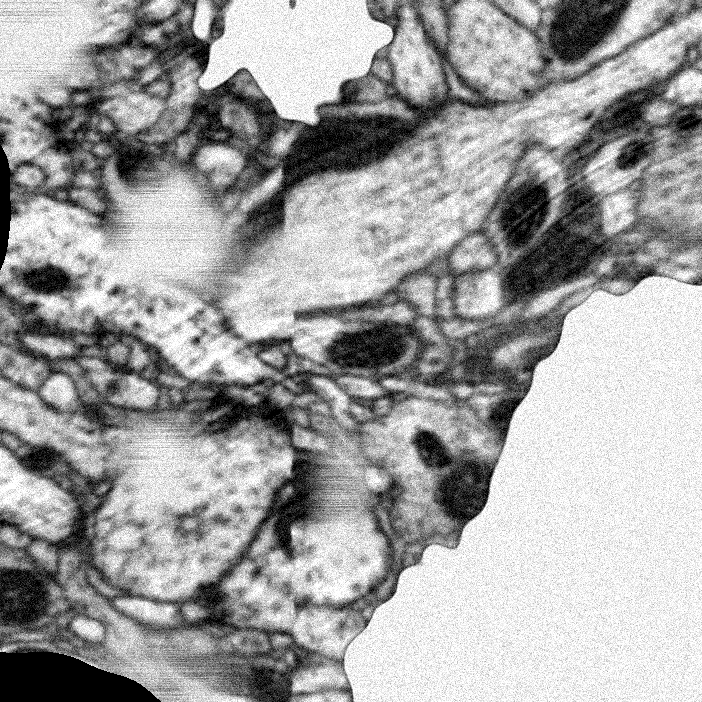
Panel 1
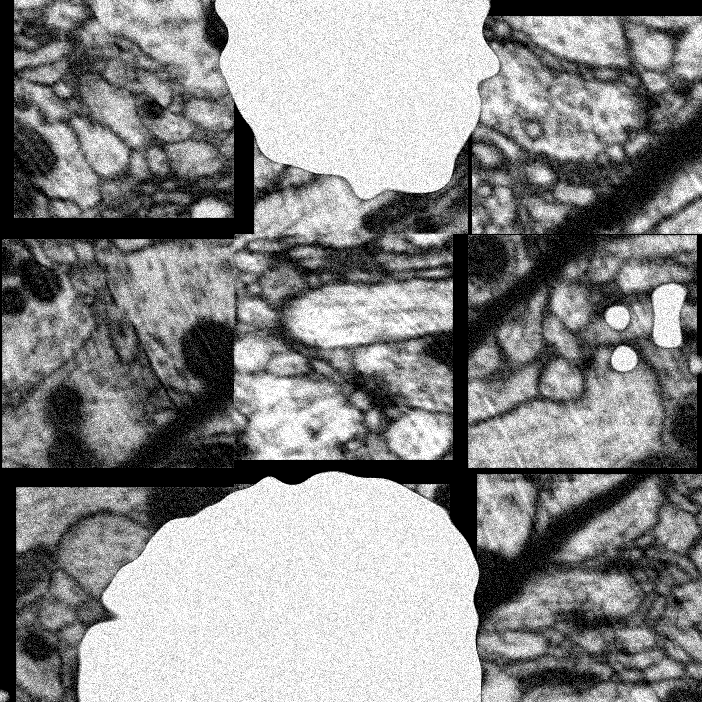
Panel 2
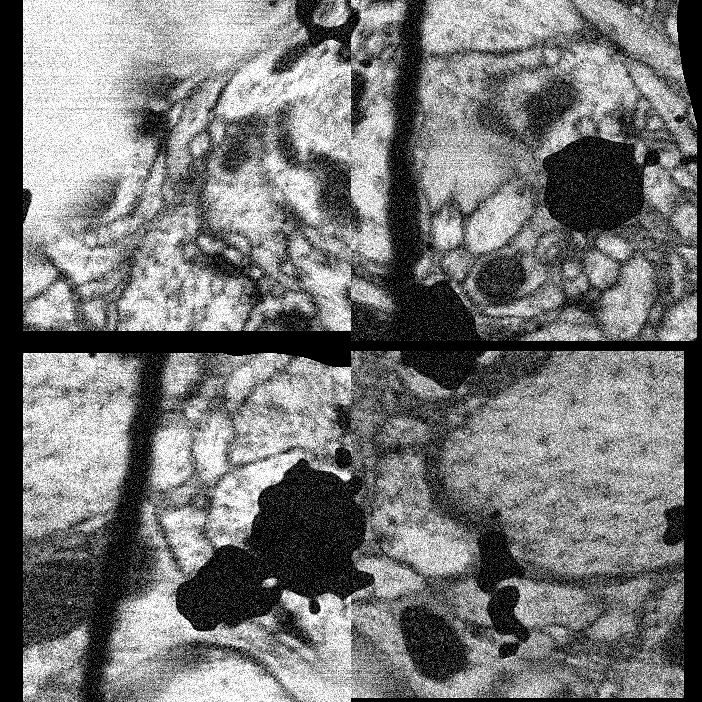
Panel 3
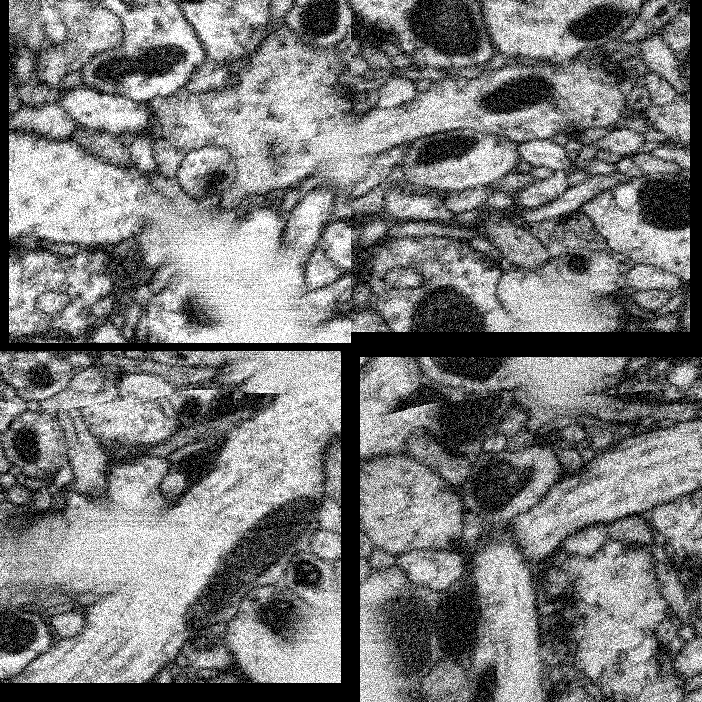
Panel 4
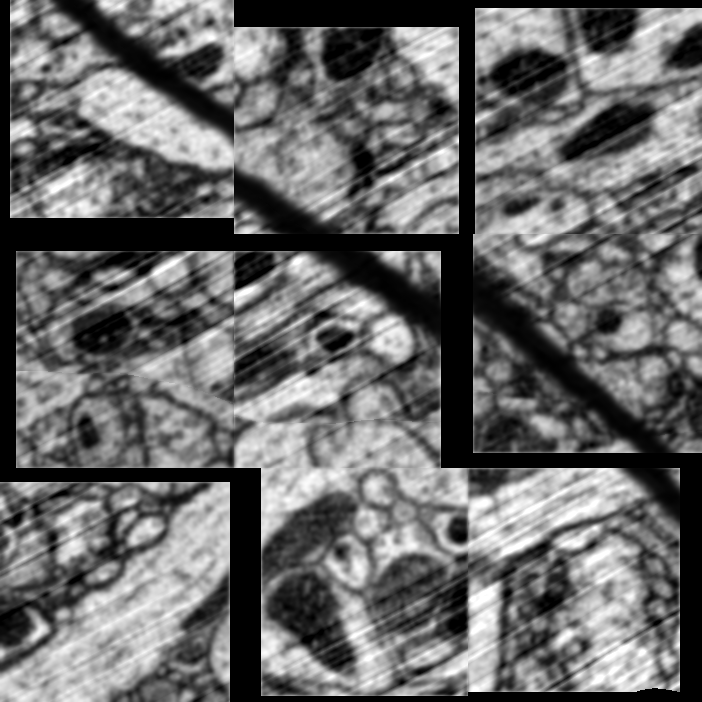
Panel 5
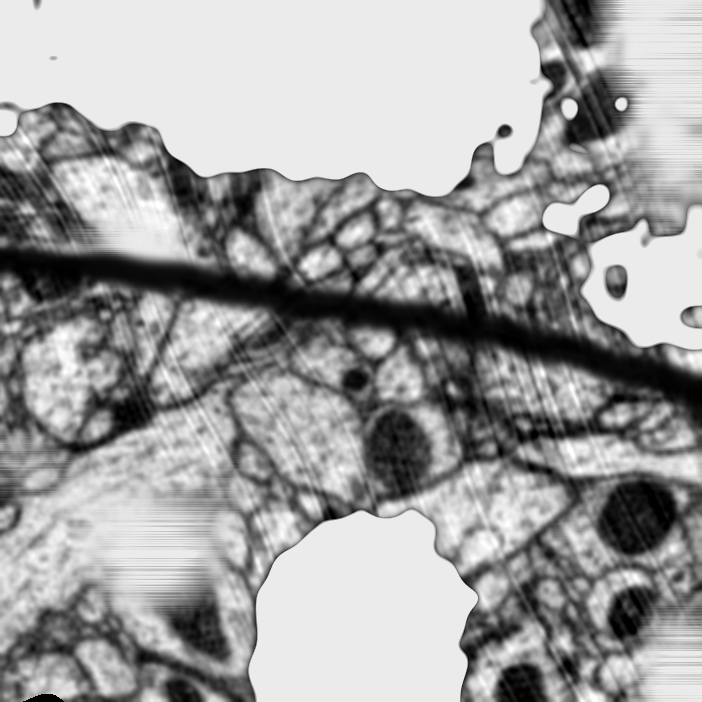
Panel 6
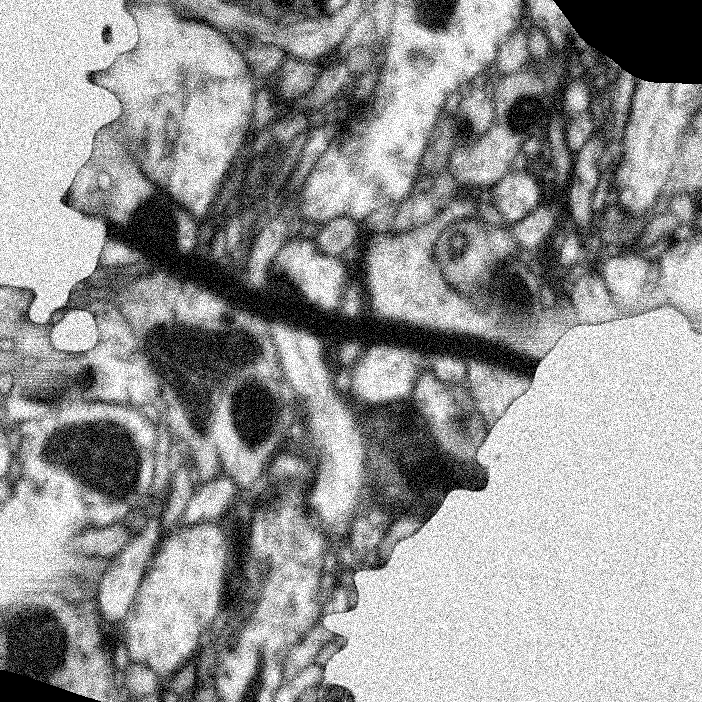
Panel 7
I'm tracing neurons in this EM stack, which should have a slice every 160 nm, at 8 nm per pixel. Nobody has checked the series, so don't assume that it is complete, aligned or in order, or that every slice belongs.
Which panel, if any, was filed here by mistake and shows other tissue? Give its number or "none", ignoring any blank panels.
3

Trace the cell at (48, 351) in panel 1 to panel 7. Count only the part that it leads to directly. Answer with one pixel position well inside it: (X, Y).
(383, 9)

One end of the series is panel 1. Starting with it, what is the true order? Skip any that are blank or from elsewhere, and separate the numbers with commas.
1, 7, 2, 4, 5, 6

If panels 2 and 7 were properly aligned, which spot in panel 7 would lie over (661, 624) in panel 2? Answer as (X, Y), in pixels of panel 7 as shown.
(338, 24)

